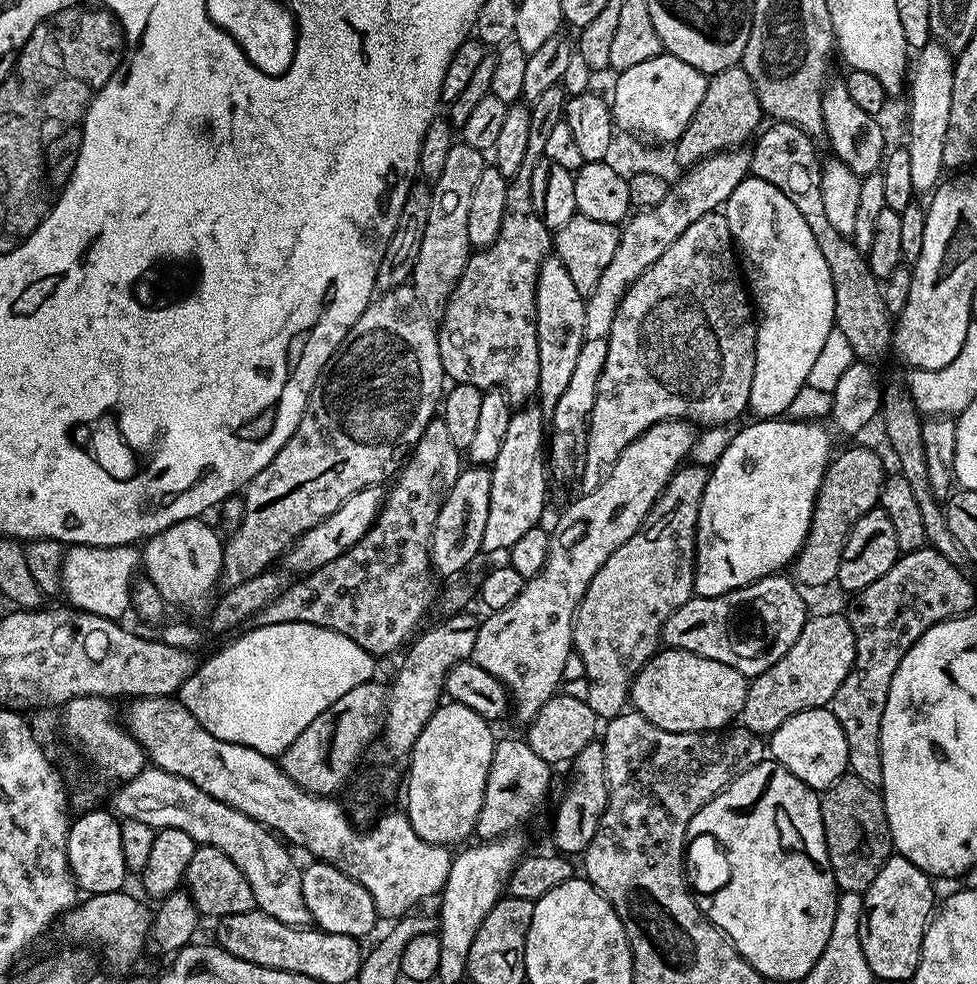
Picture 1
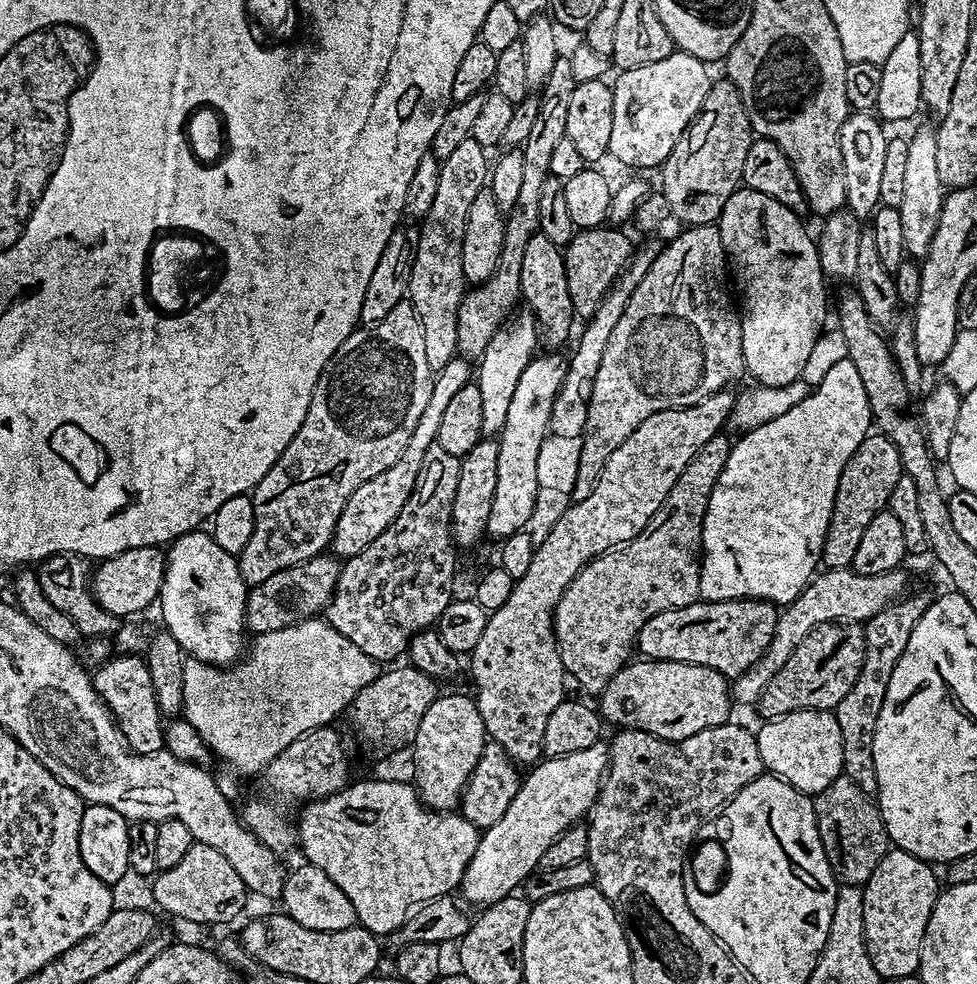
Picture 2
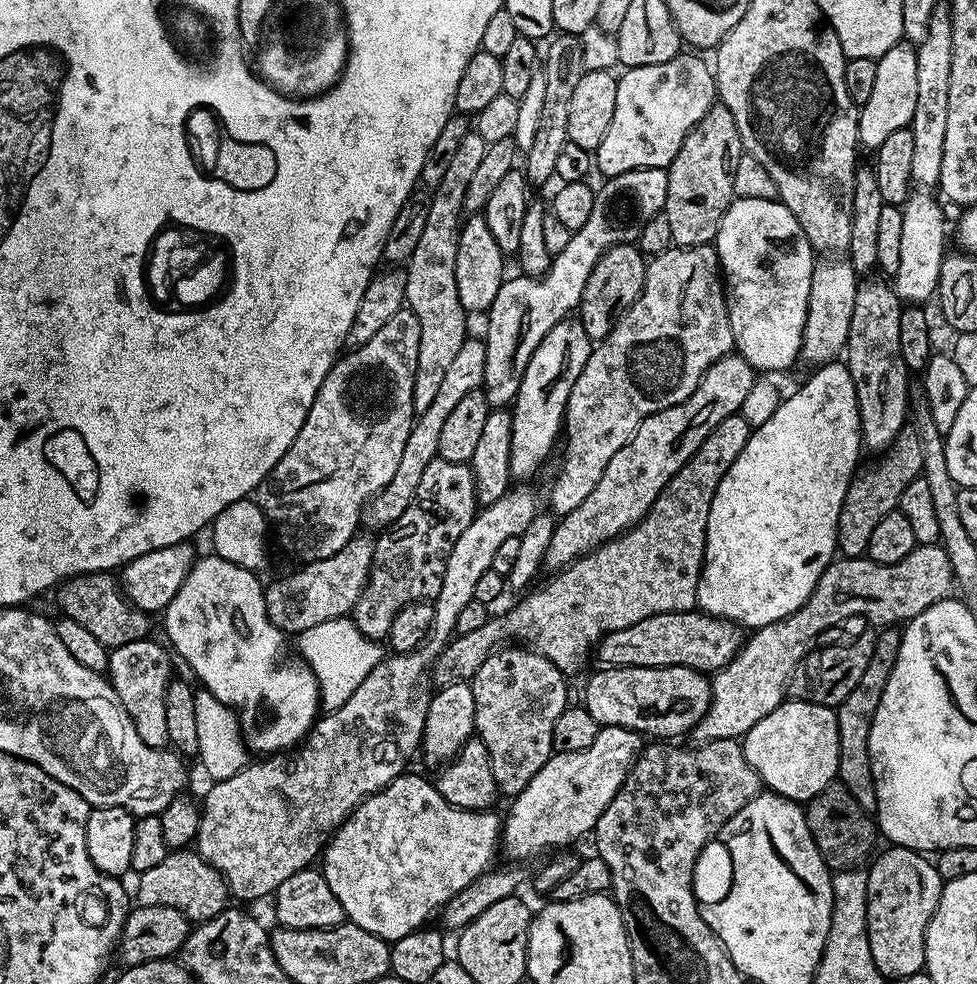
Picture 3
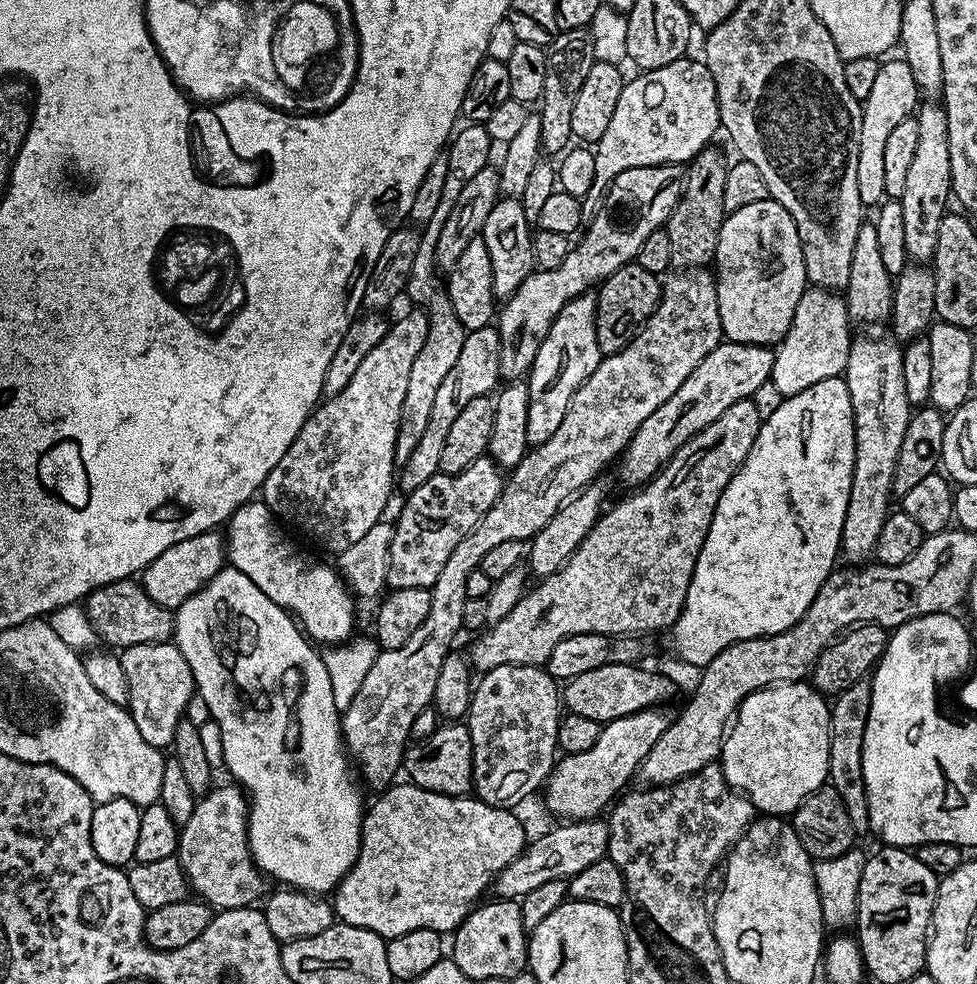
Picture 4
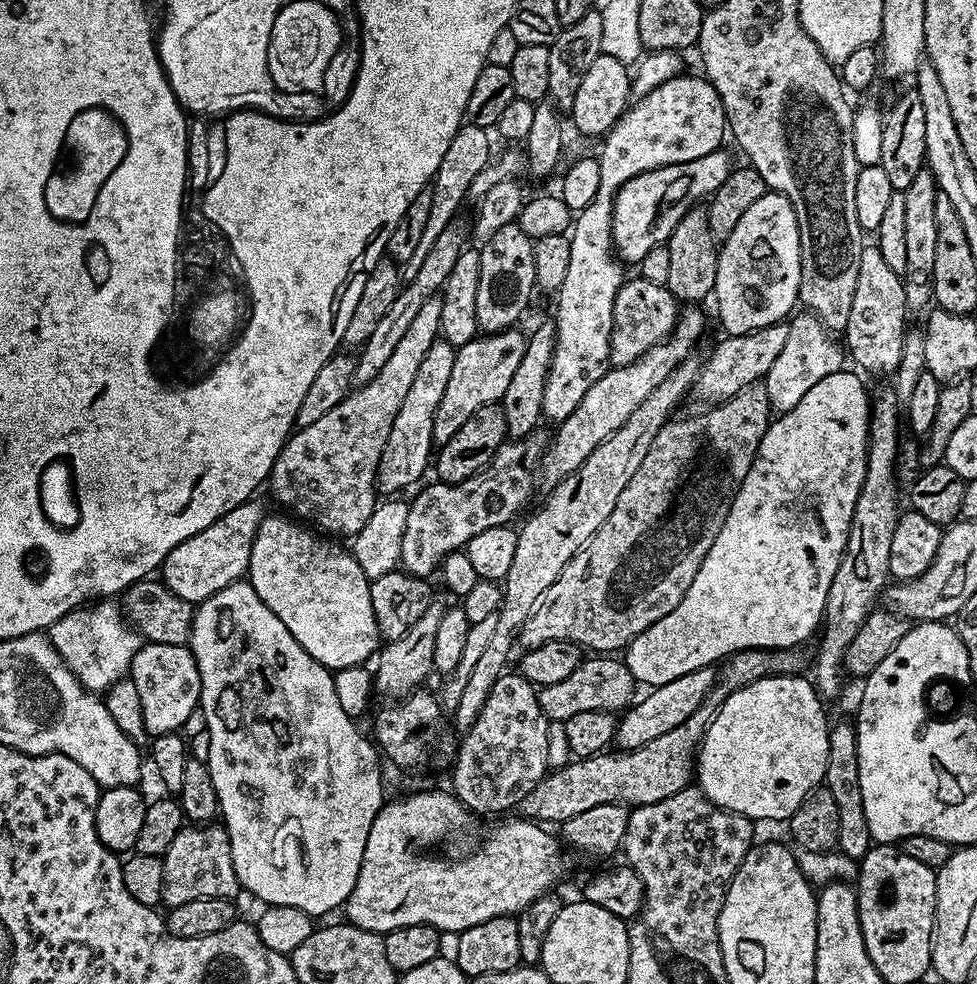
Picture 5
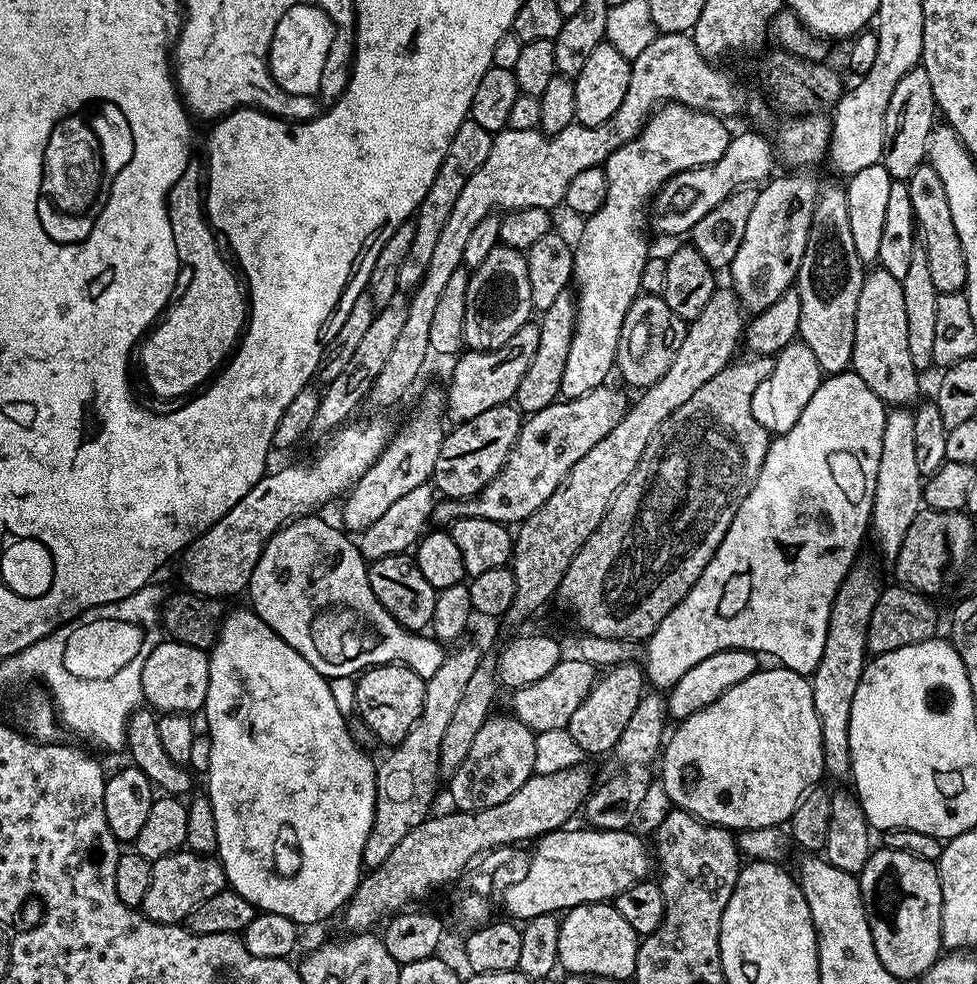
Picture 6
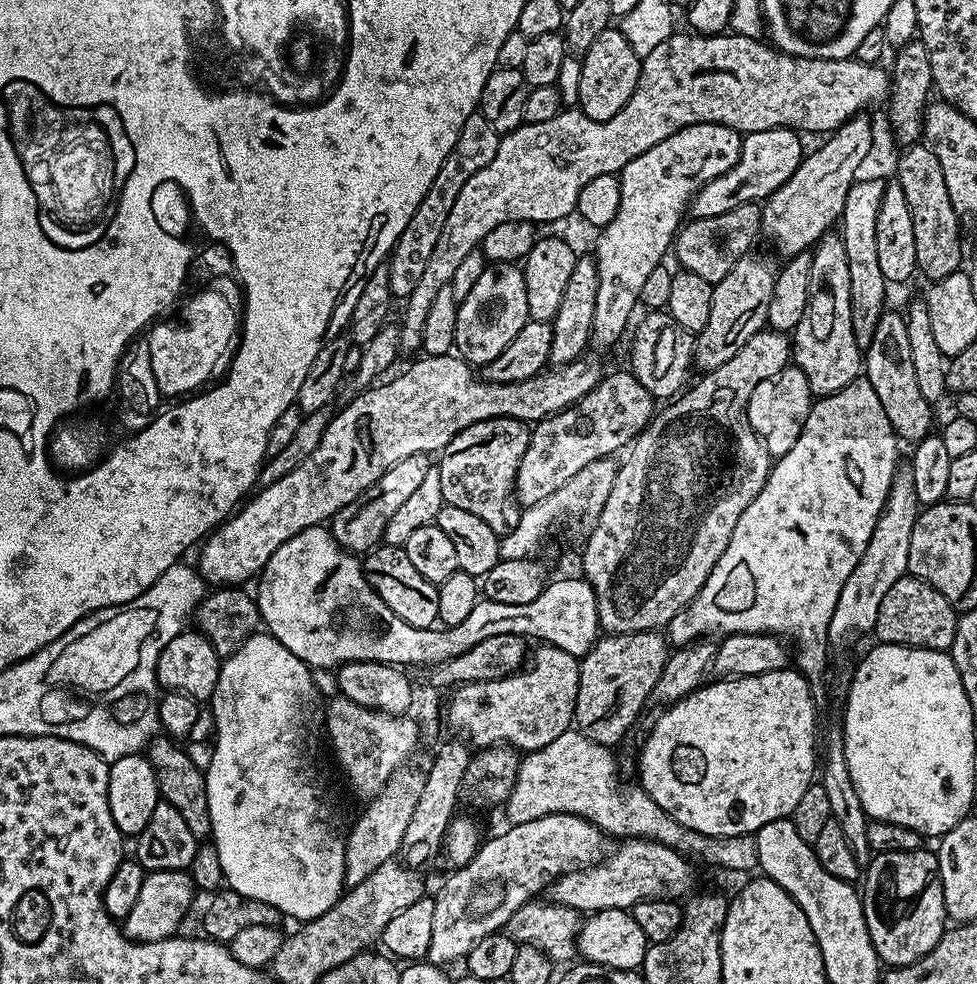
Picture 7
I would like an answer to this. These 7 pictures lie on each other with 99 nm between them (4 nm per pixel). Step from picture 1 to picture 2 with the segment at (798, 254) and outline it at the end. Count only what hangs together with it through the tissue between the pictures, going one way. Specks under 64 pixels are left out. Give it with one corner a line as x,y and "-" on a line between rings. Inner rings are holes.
741,187
726,202
724,212
718,221
720,229
720,237
724,243
725,249
733,261
736,260
741,264
740,272
744,275
744,308
742,304
742,315
740,325
742,326
742,354
744,355
744,366
747,375
752,375
757,385
766,387
786,387
795,380
801,379
803,367
809,361
810,350
813,349
816,339
821,336
824,324
824,283
826,277
820,270
820,253
818,244
815,239
808,237
806,229
800,225
801,217
789,210
785,204
778,202
774,198
770,198
766,194
754,191
753,188

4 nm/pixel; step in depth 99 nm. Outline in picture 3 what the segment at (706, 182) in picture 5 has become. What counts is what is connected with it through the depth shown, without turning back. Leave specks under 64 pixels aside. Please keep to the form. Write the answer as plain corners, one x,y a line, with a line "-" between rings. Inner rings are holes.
631,168
628,172
618,172
605,179
595,189
596,201
586,226
572,233
566,250
555,253
552,265
542,276
509,275
488,307
488,336
486,346
486,370
482,385
492,408
508,408
522,386
522,374
538,350
538,342
550,334
550,330
580,306
582,290
590,270
615,244
631,244
639,241
642,230
650,218
661,215
666,202
668,173
664,168

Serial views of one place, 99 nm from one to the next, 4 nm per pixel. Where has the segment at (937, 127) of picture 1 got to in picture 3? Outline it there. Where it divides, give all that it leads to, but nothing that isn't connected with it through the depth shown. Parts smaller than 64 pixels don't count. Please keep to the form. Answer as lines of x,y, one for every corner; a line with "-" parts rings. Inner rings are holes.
916,190
909,195
902,205
904,217
902,218
902,247
898,257
898,270
894,277
896,296
905,305
924,306
927,300
937,295
940,287
940,271
946,255
944,248
944,212
940,209
941,201
935,195
924,190

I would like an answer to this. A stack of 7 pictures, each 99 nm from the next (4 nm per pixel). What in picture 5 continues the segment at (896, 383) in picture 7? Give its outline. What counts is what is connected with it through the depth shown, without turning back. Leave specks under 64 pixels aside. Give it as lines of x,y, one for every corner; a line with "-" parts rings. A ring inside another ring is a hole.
865,243
862,254
858,258
858,286
854,286
854,306
850,306
850,322
842,333
843,343
846,345
847,355
857,364
857,369
865,368
876,376
895,373
898,362
902,358
902,342
906,331
904,316
909,315
906,302
906,290
901,273
890,270
882,258
882,250
875,243

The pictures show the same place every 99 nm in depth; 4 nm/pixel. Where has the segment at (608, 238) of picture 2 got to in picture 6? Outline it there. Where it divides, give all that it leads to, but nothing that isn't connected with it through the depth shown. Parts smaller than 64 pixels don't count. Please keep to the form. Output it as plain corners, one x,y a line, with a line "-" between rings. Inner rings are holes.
641,294
626,310
626,319
622,322
622,334
618,338
618,354
615,371
625,380
629,389
643,390
649,388
674,362
674,354
678,354
678,346
682,346
682,338
686,338
688,324
666,306
663,295

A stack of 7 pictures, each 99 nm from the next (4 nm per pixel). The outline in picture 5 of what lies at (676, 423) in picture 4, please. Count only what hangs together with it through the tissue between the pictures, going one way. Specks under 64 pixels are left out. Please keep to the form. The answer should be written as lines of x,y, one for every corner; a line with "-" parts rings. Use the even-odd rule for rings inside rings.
787,323
771,324
762,330
754,330
750,334
723,337
724,341
712,352
712,357
703,361
700,374
694,385
694,396
705,400
705,405
721,404
731,396
737,396
746,386
763,381
770,366
774,366
774,358
782,354
782,345
786,343

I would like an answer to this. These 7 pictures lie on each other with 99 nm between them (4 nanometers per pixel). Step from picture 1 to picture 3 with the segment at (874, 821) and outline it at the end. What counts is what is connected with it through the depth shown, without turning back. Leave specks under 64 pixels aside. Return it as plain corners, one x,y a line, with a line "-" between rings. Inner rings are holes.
839,782
829,784
815,798
807,801
808,829
814,838
816,849
822,854
829,869
852,870
860,866
864,859
867,861
873,855
874,824
869,813
867,816
863,811
867,812
856,796
850,794
847,786

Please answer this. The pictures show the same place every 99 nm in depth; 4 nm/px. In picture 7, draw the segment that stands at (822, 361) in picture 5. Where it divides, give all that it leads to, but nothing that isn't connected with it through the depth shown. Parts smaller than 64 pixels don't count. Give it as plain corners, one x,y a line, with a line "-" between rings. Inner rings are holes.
795,366
784,368
774,380
763,380
754,386
754,394
750,394
748,403
748,421
766,446
769,457
779,458
794,446
794,442
798,442
798,434
802,434
802,426
813,403
810,382
806,382
806,374

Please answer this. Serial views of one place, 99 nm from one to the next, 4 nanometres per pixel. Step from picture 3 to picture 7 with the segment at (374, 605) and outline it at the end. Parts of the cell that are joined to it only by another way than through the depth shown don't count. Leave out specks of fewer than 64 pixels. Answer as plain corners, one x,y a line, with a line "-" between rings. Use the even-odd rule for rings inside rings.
631,371
612,372
603,377
599,384
595,384
577,404
571,404
561,412
556,412
544,420
535,421
530,431
530,446
526,446
526,454
522,454
522,462
518,466
516,475
516,503
527,506
534,502
542,502
542,498
550,498
554,490
562,490
578,470
586,470
590,462
615,457
616,451
627,449
632,441
643,432
654,415
654,398
638,378
632,376

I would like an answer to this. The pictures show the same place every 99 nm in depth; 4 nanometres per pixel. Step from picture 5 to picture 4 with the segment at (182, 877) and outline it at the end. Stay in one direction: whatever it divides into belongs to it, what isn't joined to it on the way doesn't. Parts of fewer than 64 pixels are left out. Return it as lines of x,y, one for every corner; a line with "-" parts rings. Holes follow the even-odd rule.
227,782
228,784
224,784
221,788
213,787
203,796
199,797
195,801
193,806
193,814
190,816
190,820
184,824
183,827
179,829
180,841
176,843
176,854
175,857
180,862
180,871
186,881
187,887
189,889
192,888
197,897
203,900
205,904
208,905
209,908
213,910
234,910
235,908
247,908
249,906
255,905
257,903
256,899
259,898
260,895
263,897
265,895
264,892
264,883
266,883
265,877
262,875
259,868
256,867
255,864
252,863
252,854
248,851
248,802
247,799
241,791
239,787
235,783

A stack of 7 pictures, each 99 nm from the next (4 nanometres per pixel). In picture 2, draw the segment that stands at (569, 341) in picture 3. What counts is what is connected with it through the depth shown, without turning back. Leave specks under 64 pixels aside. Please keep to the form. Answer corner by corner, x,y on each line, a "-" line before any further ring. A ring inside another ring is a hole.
560,354
548,355
552,356
537,355
522,370
514,398
510,398
506,426
498,433
498,486
494,486
494,506
487,531
489,537
503,538
521,531
534,510
534,498
538,494
538,450
548,432
550,414
568,373
569,363

